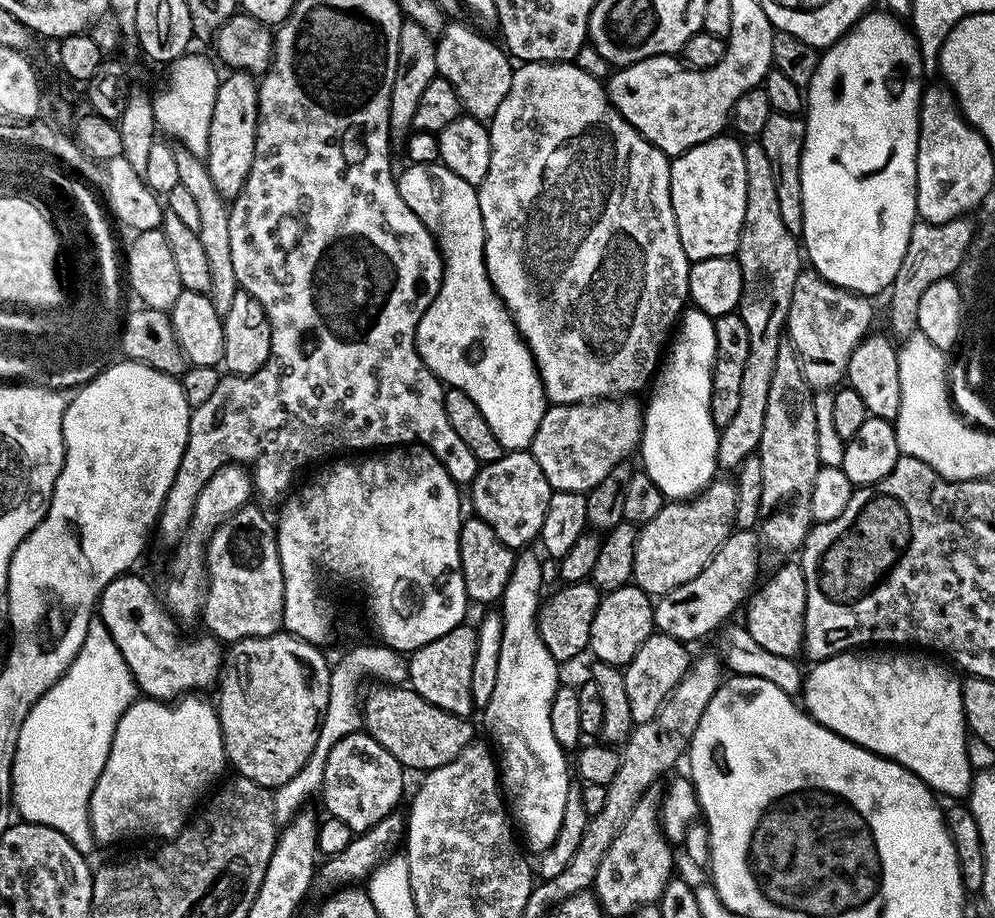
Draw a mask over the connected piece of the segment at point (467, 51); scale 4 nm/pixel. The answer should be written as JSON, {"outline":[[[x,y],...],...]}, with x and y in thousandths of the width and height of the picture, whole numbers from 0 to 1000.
{"outline":[[[454,24],[447,25],[445,37],[438,44],[438,77],[452,89],[463,119],[477,131],[493,132],[501,115],[505,115],[505,107],[509,107],[509,98],[513,98],[517,70],[510,56],[499,45],[498,48],[485,44],[478,35],[470,35],[466,26]]]}

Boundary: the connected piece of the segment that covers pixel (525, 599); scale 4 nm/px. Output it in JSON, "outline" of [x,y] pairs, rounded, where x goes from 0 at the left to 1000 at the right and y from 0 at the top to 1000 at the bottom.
{"outline":[[[535,599],[524,600],[513,625],[513,634],[509,634],[505,657],[501,662],[505,673],[505,709],[501,712],[501,740],[496,742],[496,756],[492,756],[492,765],[484,771],[486,784],[490,788],[490,797],[494,801],[493,809],[501,820],[503,852],[514,892],[525,911],[527,905],[526,914],[535,918],[536,929],[539,930],[549,927],[557,913],[561,913],[573,853],[572,825],[571,828],[567,825],[570,824],[569,817],[563,812],[561,804],[557,804],[557,795],[553,795],[553,765],[557,765],[557,756],[564,749],[565,741],[564,724],[553,712],[553,708],[549,708],[549,699],[545,699],[539,681],[539,669],[545,657],[543,639],[546,636],[547,619],[543,615],[542,608]]]}

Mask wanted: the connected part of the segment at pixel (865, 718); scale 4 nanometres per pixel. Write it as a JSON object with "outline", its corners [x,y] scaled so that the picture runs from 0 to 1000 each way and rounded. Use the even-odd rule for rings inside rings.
{"outline":[[[857,708],[819,720],[815,727],[806,751],[806,770],[812,779],[846,804],[903,830],[938,864],[950,863],[957,867],[953,869],[972,868],[977,861],[979,838],[973,825],[975,798],[969,785],[967,741],[948,718],[921,708]]]}

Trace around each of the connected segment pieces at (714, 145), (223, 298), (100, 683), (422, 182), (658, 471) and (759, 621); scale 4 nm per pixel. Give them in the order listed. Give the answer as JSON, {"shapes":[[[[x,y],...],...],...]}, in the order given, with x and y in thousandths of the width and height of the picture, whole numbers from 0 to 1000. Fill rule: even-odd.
{"shapes":[[[[725,146],[678,171],[674,181],[673,216],[681,259],[685,259],[685,272],[689,272],[692,284],[736,279],[744,268],[750,233],[748,157],[739,147]]],[[[183,160],[177,161],[179,172],[179,194],[181,200],[187,203],[187,208],[195,215],[195,225],[199,229],[199,254],[203,271],[207,276],[209,290],[211,290],[211,309],[209,318],[213,324],[215,333],[221,341],[231,338],[231,329],[235,329],[235,320],[239,310],[235,303],[235,285],[231,278],[231,222],[215,203],[215,194],[211,194],[208,180],[204,173],[191,168]]],[[[94,678],[88,684],[86,699],[74,717],[62,739],[34,765],[22,795],[18,800],[18,817],[14,821],[12,840],[12,875],[15,883],[20,885],[29,898],[45,898],[58,904],[78,927],[88,930],[94,924],[92,897],[89,893],[88,875],[92,862],[107,834],[115,795],[123,778],[138,761],[139,751],[133,731],[127,725],[115,695],[104,678]]],[[[447,179],[409,180],[406,188],[398,192],[398,202],[404,211],[404,220],[420,233],[420,237],[430,247],[438,269],[442,271],[442,281],[446,285],[446,302],[442,308],[436,329],[424,342],[418,361],[418,380],[428,399],[450,423],[459,423],[472,434],[484,447],[484,455],[492,460],[492,468],[501,473],[501,481],[509,490],[534,489],[535,478],[545,460],[553,437],[547,430],[547,418],[543,414],[543,404],[539,402],[539,392],[531,375],[523,366],[511,334],[503,328],[503,321],[494,314],[490,295],[486,289],[486,247],[484,229],[480,224],[479,202],[460,194]]],[[[698,333],[684,343],[669,391],[658,406],[653,423],[655,437],[646,446],[647,471],[643,474],[641,489],[641,498],[647,504],[644,505],[645,512],[657,521],[657,529],[661,529],[661,534],[665,534],[665,538],[675,547],[703,540],[722,514],[720,500],[724,472],[714,451],[720,385],[719,354],[717,345],[703,340]]],[[[796,612],[782,620],[772,634],[755,646],[751,655],[752,676],[750,683],[754,695],[774,708],[774,712],[786,712],[797,717],[805,714],[808,705],[808,670],[810,669],[810,625],[803,613]]]]}

